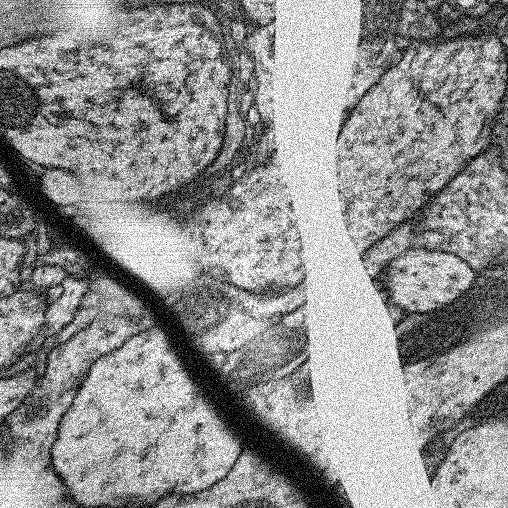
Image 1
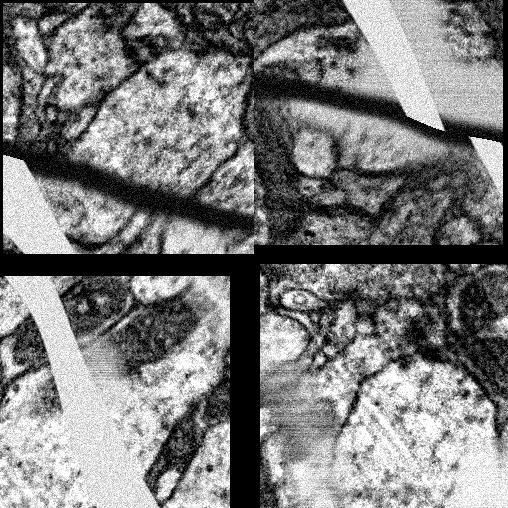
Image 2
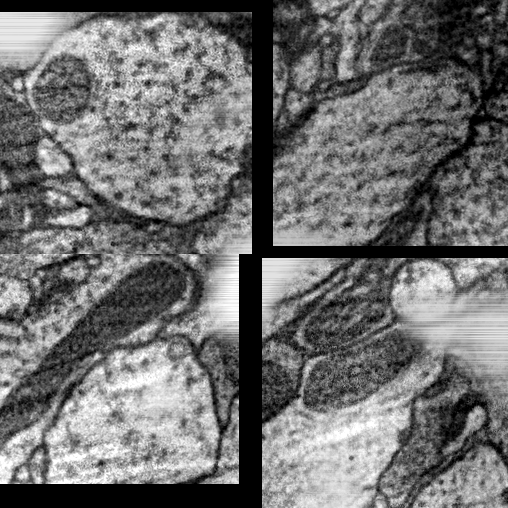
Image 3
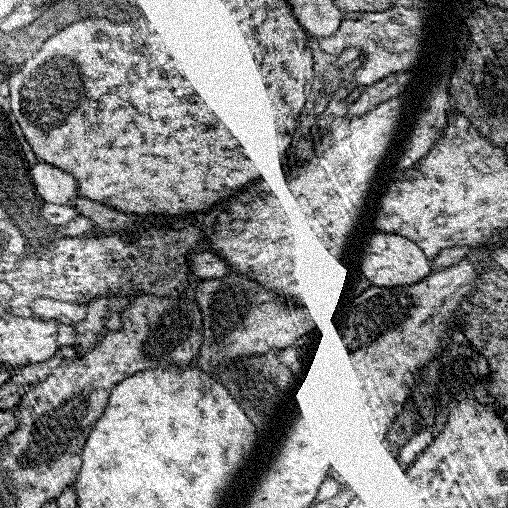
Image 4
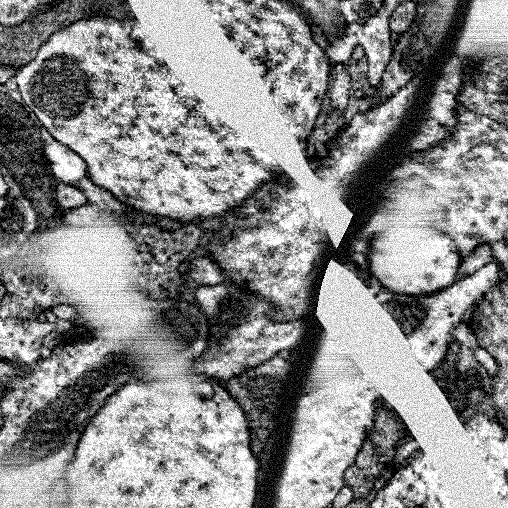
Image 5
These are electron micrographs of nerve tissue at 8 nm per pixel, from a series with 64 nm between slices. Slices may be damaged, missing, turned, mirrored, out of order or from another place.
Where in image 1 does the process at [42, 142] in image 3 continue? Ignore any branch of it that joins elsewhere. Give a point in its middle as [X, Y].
[60, 185]

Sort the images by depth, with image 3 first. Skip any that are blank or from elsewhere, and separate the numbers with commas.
3, 5, 4, 2, 1

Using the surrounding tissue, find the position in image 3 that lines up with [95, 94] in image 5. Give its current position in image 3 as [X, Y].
[96, 92]

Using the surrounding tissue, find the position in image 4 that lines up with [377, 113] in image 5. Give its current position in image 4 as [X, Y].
[363, 114]

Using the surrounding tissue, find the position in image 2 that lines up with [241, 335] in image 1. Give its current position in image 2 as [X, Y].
[16, 313]

